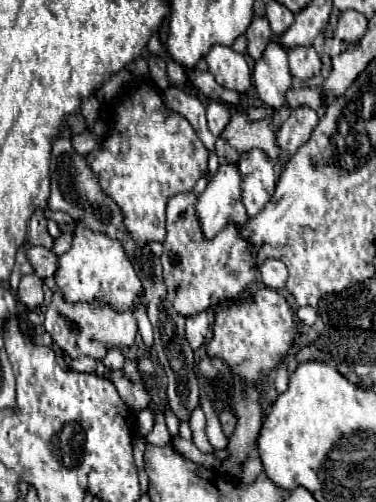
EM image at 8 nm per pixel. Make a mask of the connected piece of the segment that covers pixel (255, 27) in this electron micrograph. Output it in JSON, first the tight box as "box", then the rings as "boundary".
{"box":[245,17,273,59],"boundary":[[[255,17],[249,29],[245,31],[245,37],[247,37],[247,55],[251,59],[259,59],[273,37],[269,21],[265,17]]]}

